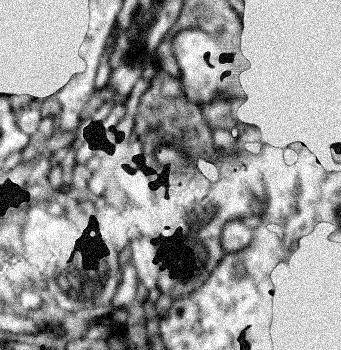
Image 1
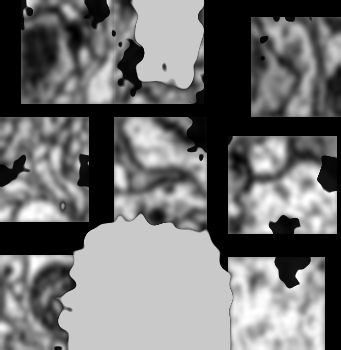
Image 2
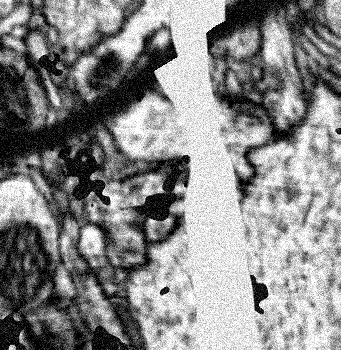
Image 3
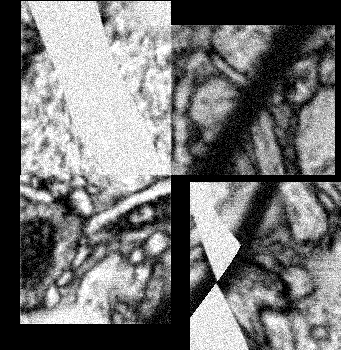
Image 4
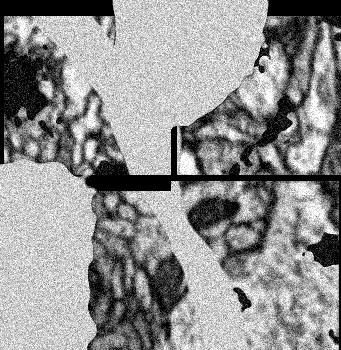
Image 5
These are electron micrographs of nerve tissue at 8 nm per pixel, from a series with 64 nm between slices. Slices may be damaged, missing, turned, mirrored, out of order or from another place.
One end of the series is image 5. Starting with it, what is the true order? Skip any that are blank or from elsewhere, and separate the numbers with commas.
5, 1, 2, 3, 4

